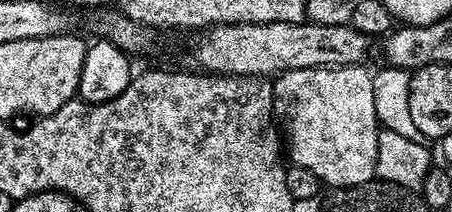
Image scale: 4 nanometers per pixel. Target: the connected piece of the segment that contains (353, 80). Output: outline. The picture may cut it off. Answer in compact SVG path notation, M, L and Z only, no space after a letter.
M299 68L279 73L271 81L272 110L286 137L287 155L291 163L318 174L321 185L358 186L376 175L381 127L374 110L373 73L366 69Z

